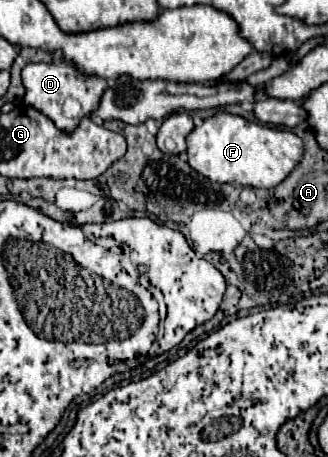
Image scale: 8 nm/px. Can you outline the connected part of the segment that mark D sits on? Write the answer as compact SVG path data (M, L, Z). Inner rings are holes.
M52 61L52 63L32 63L32 65L26 65L26 67L22 69L22 85L24 85L24 89L26 89L26 93L24 93L24 103L30 105L30 107L34 107L34 109L38 109L42 115L46 115L50 121L54 121L54 125L56 125L62 133L68 133L68 135L74 133L74 129L78 127L78 123L80 123L82 117L90 115L90 113L98 107L98 103L100 103L100 99L102 99L102 95L104 95L104 91L106 91L106 81L104 81L104 79L86 77L86 75L78 73L78 71L74 69L74 65L70 65L70 63L66 63L66 61ZM68 97L76 99L76 101L82 105L80 115L74 117L74 119L68 119L68 117L62 115L62 105L64 105L64 101L66 101Z

